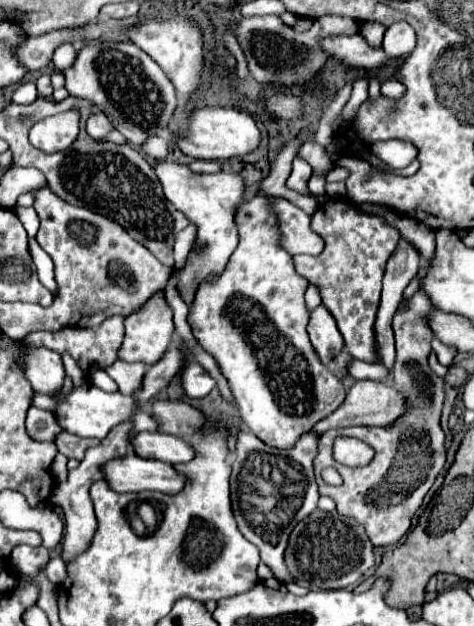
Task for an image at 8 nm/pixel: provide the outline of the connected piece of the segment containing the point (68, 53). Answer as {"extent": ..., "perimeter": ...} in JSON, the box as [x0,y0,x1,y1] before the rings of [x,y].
{"extent":[53,43,77,71],"perimeter":[[[63,43],[63,45],[59,45],[59,47],[55,49],[53,65],[55,65],[55,69],[63,71],[63,69],[67,69],[67,67],[75,61],[75,57],[77,57],[77,51],[73,49],[73,45],[71,45],[71,43]]]}

